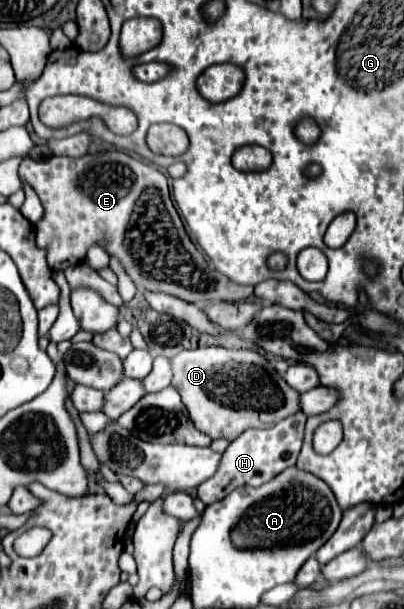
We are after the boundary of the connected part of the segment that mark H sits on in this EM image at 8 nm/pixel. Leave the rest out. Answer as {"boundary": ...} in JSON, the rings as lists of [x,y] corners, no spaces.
{"boundary":[[[295,414],[289,416],[281,422],[277,422],[271,428],[261,428],[261,430],[247,430],[243,432],[237,440],[233,440],[227,450],[223,452],[223,458],[219,460],[219,470],[201,482],[197,486],[197,498],[203,500],[207,506],[213,502],[223,500],[229,492],[233,492],[239,486],[261,486],[275,478],[279,472],[283,472],[289,466],[295,466],[297,454],[303,444],[303,428],[305,428],[307,416]]]}

